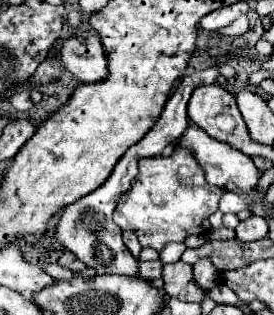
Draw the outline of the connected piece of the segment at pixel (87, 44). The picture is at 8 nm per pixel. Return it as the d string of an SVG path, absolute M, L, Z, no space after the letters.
M77 31L61 45L61 61L81 83L97 83L107 75L107 57L95 31Z

